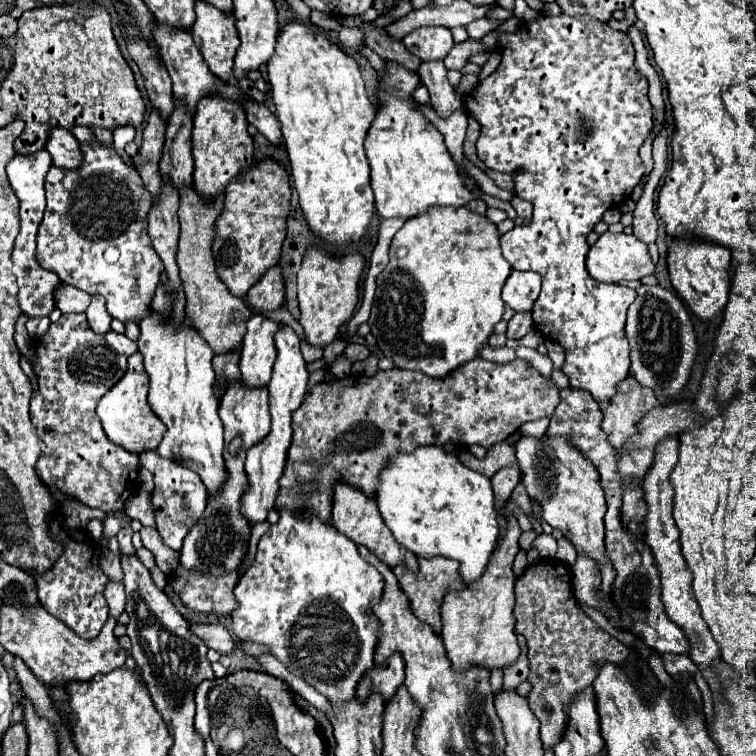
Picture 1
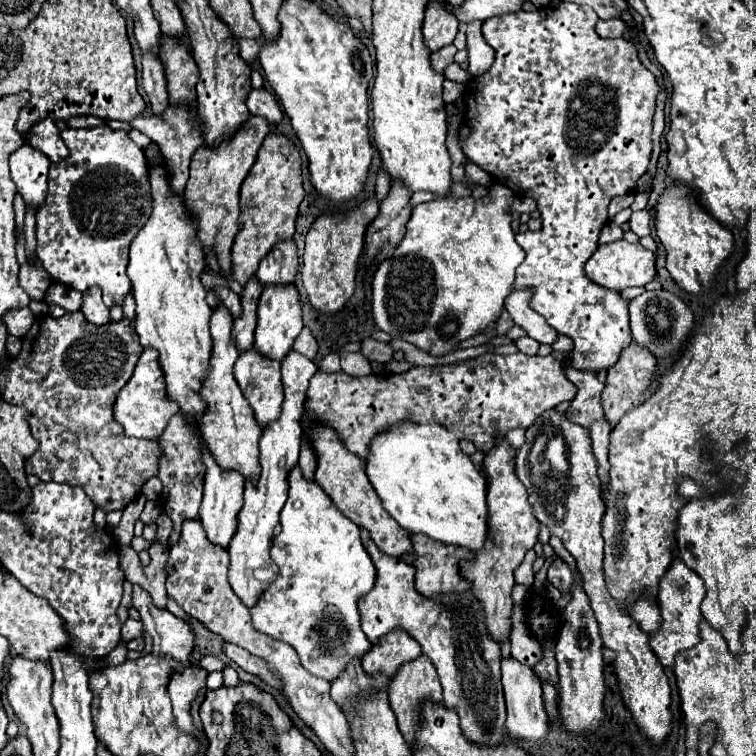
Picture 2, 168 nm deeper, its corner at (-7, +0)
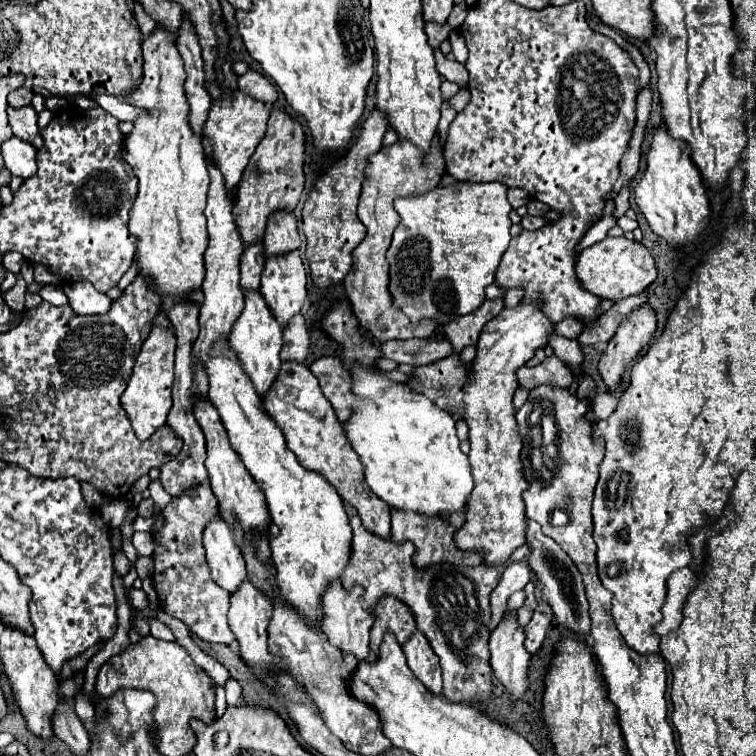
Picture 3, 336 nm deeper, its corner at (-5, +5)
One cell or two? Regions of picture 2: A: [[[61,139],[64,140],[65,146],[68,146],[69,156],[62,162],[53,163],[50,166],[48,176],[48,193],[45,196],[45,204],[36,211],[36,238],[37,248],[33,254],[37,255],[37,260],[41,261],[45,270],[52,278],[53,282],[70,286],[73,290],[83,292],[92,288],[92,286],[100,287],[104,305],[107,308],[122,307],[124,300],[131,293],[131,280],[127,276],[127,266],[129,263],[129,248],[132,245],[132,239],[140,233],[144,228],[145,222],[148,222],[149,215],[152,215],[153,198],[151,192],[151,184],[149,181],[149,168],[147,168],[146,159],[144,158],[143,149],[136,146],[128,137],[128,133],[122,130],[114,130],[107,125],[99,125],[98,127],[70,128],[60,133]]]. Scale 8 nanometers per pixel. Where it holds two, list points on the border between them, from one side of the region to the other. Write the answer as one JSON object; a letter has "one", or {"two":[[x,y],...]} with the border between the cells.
{"A":"one"}

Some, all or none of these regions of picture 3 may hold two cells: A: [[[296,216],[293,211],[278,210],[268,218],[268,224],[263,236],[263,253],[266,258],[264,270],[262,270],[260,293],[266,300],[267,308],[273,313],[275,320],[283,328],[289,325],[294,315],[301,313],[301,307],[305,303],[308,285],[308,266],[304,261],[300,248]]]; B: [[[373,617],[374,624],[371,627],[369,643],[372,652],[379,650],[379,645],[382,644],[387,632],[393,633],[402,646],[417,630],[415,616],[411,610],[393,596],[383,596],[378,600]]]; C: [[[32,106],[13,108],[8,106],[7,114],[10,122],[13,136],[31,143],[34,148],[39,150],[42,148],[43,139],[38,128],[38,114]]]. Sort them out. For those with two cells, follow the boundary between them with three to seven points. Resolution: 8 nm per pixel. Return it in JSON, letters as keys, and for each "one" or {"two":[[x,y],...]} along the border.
{"A":{"two":[[298,249],[296,248],[293,251],[266,258]]},"B":"one","C":"one"}

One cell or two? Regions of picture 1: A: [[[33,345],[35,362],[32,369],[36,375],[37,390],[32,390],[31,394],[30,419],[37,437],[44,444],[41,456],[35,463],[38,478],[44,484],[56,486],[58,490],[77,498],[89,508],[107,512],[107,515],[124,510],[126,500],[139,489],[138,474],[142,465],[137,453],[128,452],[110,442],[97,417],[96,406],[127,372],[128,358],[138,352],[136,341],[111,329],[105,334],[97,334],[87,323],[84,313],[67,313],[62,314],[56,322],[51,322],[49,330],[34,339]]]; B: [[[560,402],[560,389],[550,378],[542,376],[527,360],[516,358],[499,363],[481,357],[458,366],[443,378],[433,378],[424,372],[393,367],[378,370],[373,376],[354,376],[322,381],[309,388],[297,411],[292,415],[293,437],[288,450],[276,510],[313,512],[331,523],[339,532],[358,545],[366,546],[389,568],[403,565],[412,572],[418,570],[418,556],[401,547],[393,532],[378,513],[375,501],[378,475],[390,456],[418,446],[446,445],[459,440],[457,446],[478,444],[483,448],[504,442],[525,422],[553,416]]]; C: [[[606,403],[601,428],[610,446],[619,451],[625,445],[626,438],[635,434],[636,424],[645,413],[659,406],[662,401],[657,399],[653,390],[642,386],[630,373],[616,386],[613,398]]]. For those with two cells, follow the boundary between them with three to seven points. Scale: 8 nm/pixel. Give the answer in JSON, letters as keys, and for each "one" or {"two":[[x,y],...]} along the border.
{"A":"one","B":{"two":[[373,497],[356,485],[337,481],[331,489],[330,522]]},"C":"one"}

